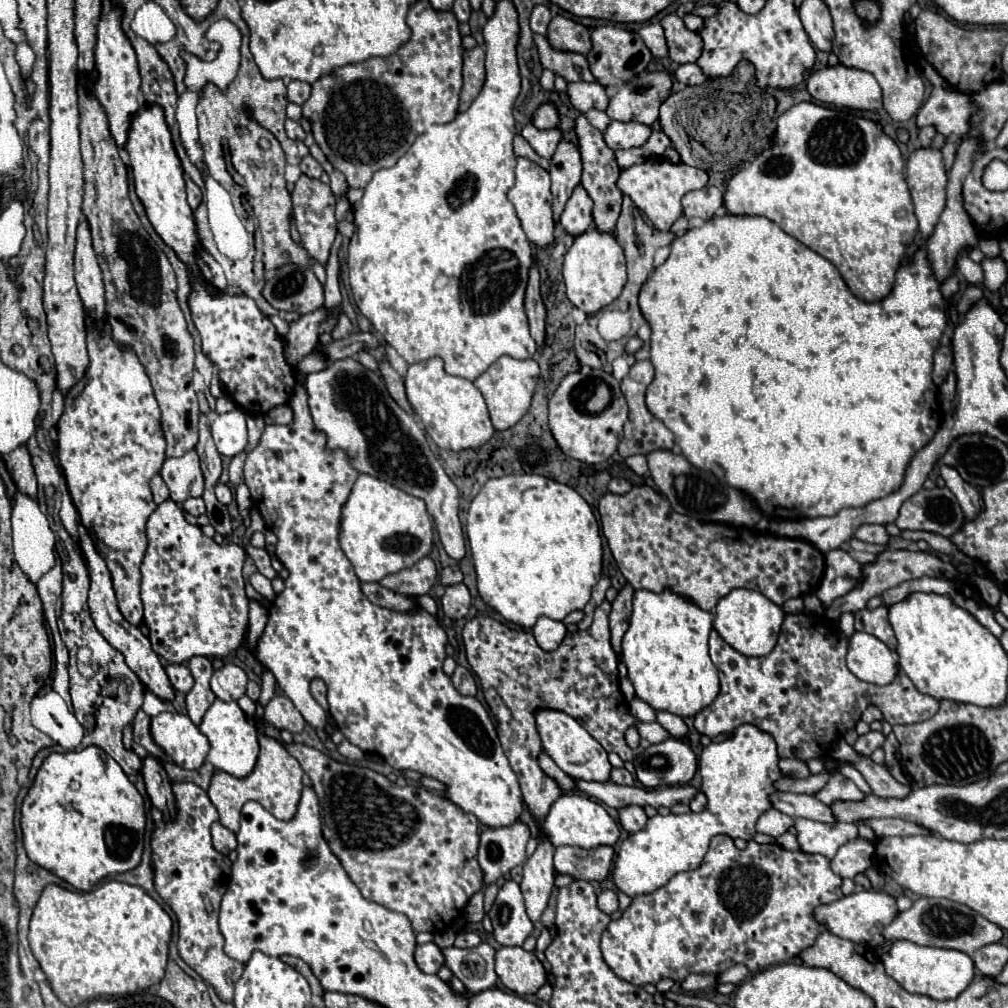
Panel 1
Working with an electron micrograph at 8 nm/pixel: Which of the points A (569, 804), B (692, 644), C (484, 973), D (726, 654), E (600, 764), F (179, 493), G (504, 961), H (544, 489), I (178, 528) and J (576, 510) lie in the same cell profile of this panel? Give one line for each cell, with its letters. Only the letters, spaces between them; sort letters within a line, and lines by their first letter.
A
B
C
D
E
F
G
H J
I

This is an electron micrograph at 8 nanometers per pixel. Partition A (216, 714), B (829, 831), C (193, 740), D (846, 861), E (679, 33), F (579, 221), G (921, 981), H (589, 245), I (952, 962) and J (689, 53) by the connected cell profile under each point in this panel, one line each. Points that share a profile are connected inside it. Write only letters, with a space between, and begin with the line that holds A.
A
B
C
D
E J
F
G I
H

